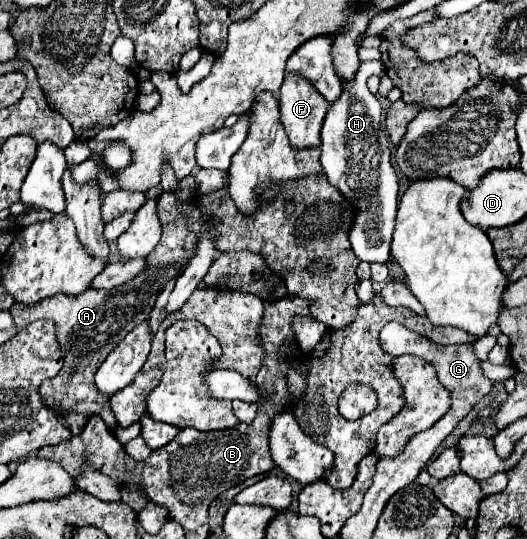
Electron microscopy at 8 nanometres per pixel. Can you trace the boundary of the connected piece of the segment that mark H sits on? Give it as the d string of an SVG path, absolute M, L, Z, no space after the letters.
M381 60L364 61L352 79L342 81L340 97L330 105L322 125L320 163L328 181L358 209L354 229L350 229L350 243L360 261L388 263L390 241L398 205L398 179L390 163L390 141L380 121L380 103L368 91L366 79L370 75L384 75Z

